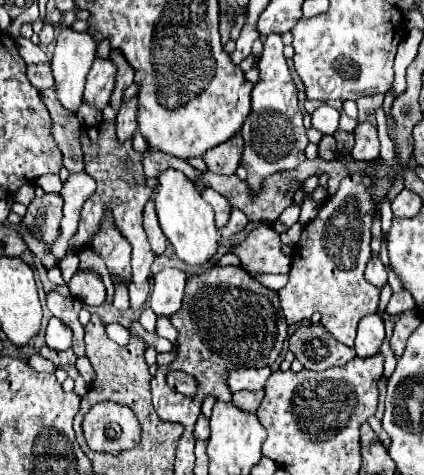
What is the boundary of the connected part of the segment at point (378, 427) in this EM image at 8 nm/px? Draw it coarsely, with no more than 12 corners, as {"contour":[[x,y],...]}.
{"contour":[[376,417],[368,419],[374,433],[380,437],[384,447],[388,449],[392,441],[384,431],[382,423]]}

